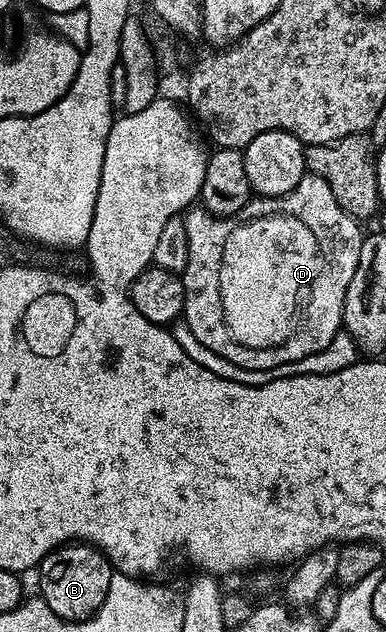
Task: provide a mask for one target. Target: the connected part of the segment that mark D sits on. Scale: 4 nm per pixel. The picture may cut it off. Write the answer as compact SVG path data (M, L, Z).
M307 173L296 185L296 189L283 195L251 198L250 202L244 204L235 215L213 215L211 211L198 205L185 212L184 222L188 235L188 265L180 273L186 294L184 322L188 325L188 329L192 329L192 333L196 333L196 341L200 341L200 345L208 345L212 353L220 353L220 357L252 373L261 373L282 369L287 363L295 363L301 359L307 359L309 355L318 354L334 340L338 331L343 330L344 297L348 293L349 283L352 282L352 273L356 273L356 261L360 261L360 245L364 238L364 231L358 228L361 227L359 220L349 215L336 201L324 177Z

